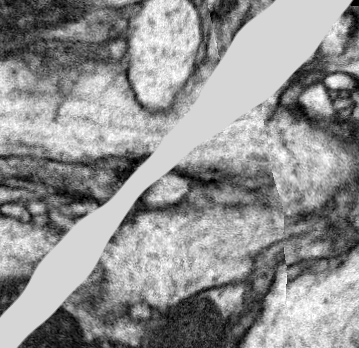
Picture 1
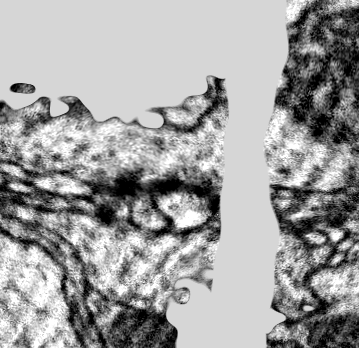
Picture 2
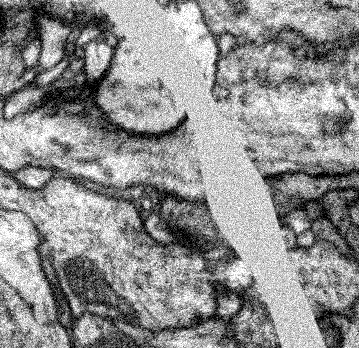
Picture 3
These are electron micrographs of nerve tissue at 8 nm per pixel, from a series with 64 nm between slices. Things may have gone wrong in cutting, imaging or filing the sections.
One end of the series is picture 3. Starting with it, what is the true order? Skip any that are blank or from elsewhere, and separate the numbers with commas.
3, 1, 2

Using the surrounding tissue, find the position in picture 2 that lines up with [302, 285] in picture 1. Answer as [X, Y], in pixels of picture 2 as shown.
[35, 250]

